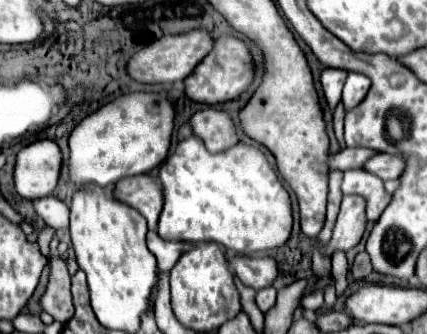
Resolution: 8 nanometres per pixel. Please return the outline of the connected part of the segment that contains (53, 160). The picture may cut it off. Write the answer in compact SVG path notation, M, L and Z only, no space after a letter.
M36 140L18 152L16 192L28 200L54 194L62 170L62 152L54 140Z

